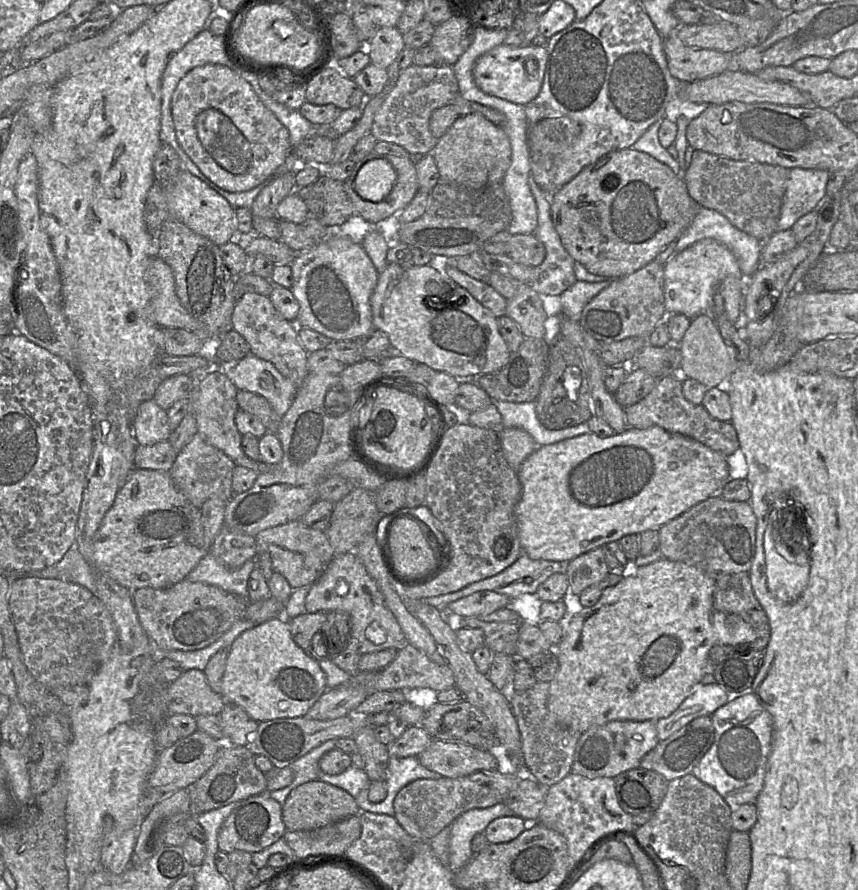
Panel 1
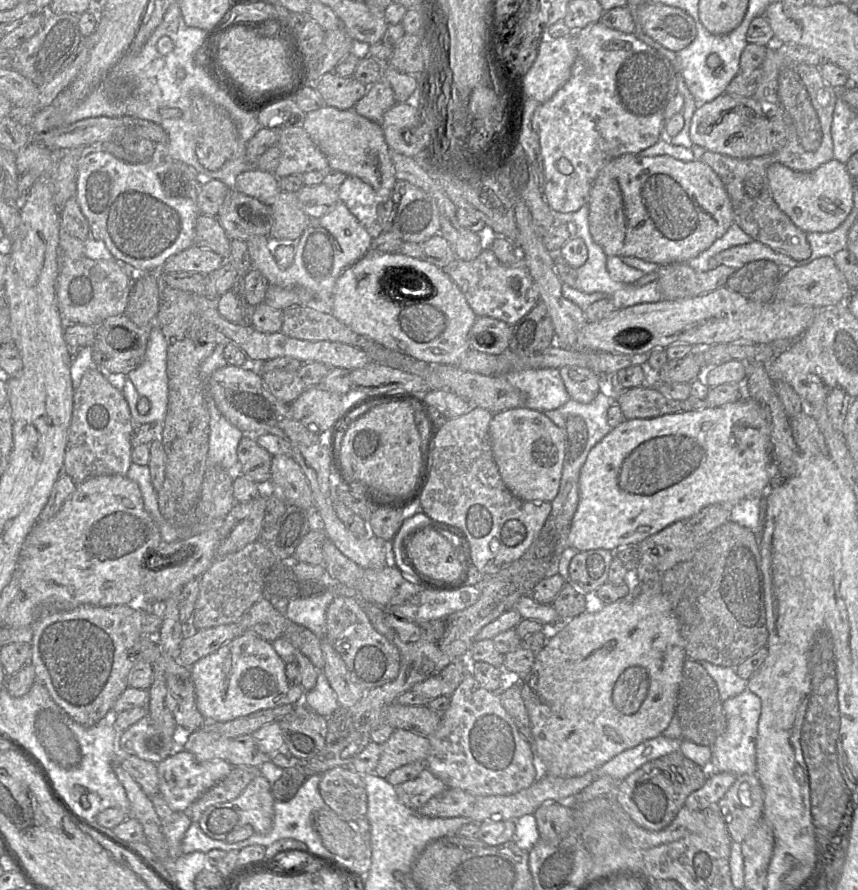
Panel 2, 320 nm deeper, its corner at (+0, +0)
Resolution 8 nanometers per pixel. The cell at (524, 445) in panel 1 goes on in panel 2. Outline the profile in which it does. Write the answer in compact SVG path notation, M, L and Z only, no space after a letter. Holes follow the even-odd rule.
M522 406L493 413L489 435L494 461L501 479L513 495L531 502L551 502L557 496L565 460L566 429L555 425L544 412Z

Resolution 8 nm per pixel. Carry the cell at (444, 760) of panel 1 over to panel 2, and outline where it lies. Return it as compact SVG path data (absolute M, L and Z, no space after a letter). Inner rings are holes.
M395 729L390 738L381 744L381 755L377 767L373 773L387 778L388 775L404 765L413 762L425 762L430 750L428 737L404 729Z

